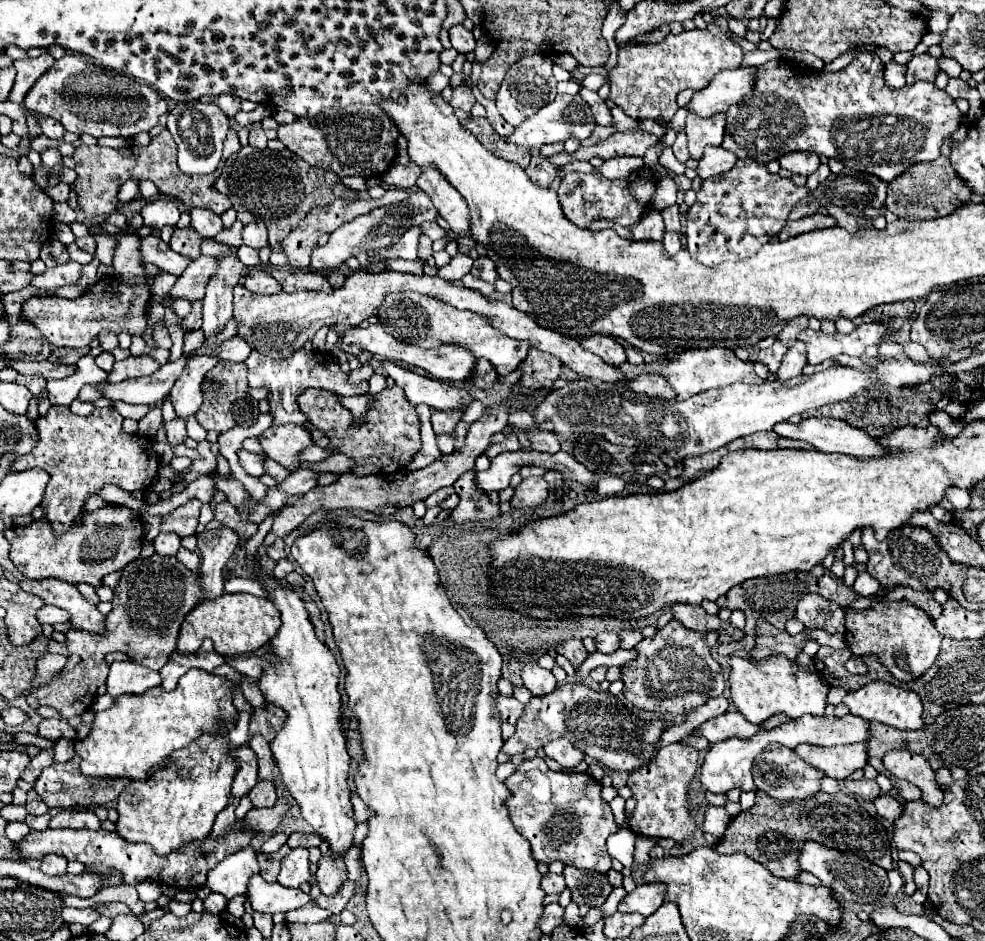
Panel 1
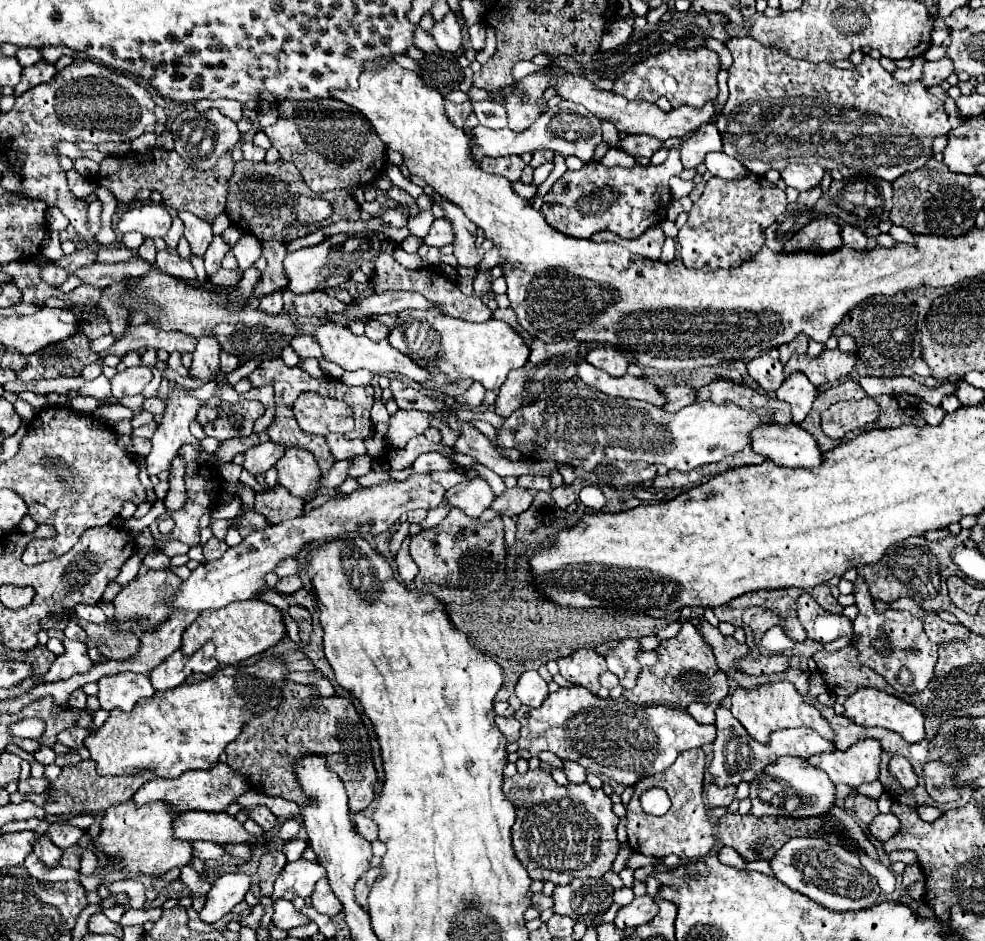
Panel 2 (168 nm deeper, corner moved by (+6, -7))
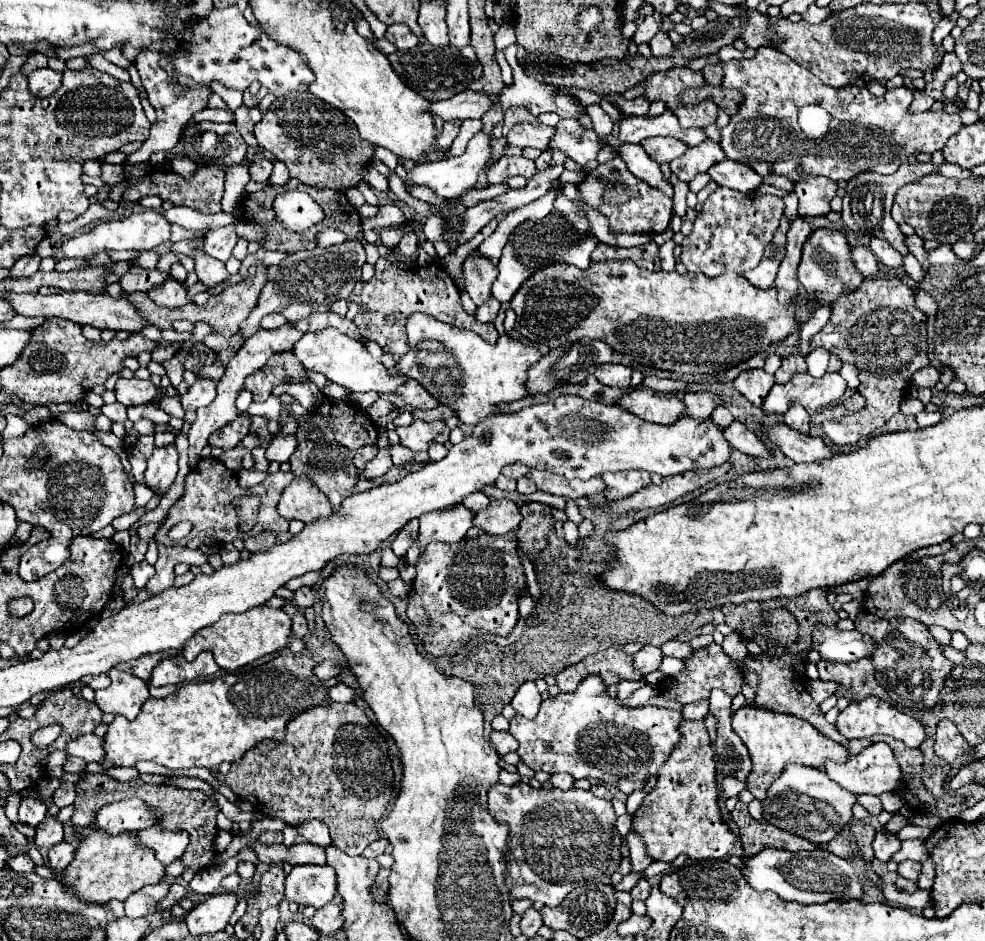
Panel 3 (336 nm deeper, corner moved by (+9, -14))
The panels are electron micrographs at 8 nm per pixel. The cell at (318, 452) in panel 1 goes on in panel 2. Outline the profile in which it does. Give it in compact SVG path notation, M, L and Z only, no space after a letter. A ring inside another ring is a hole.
M330 433L325 438L336 461L348 460L348 458L352 458L352 456L356 456L356 454L364 454L364 452L366 452L366 446L364 446L362 440L352 440L352 442L348 442L348 440L339 433Z

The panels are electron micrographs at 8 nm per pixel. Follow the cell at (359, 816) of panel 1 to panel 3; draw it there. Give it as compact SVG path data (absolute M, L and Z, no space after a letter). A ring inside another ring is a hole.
M381 837L379 841L375 841L375 843L371 843L365 851L363 851L363 857L367 857L367 859L375 859L375 857L379 857L383 851L385 851L385 847L389 845L389 841L385 839L385 837Z

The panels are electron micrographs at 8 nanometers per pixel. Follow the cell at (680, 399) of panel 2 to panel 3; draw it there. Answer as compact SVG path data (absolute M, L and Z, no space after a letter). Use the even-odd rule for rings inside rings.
M709 391L703 393L685 393L681 399L687 403L687 415L693 419L709 419L717 405L723 405L721 397Z

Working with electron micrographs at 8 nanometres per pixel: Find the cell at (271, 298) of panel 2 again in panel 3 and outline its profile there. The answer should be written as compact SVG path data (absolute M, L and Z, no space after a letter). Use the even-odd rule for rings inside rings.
M271 313L271 315L261 319L263 329L277 329L277 327L281 327L285 323L287 323L287 319L283 319L283 315L279 315L279 313Z

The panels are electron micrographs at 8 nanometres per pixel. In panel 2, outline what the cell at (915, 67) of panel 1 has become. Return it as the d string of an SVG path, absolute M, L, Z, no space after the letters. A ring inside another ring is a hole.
M942 58L942 60L938 60L938 62L926 62L920 82L922 82L926 88L930 88L930 86L936 86L936 84L944 82L952 72L954 72L954 68L952 68L950 60L946 60L946 58Z

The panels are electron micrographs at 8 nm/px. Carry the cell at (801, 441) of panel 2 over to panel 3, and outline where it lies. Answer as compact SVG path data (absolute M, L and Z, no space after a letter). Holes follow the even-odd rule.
M733 421L729 427L725 427L723 437L739 451L757 457L757 459L771 459L773 455L769 453L769 449L763 445L763 441L745 427L745 423L741 421Z

